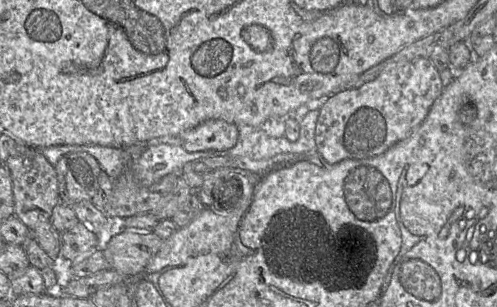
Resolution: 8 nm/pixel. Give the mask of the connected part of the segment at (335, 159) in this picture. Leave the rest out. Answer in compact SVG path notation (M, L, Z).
M428 58L390 64L373 81L320 101L316 150L330 164L378 156L418 128L442 91L439 72Z

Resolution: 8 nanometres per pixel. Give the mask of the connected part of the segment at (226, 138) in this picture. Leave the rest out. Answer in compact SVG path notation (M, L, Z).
M207 120L179 135L181 146L187 152L228 152L235 146L238 128L224 120Z

